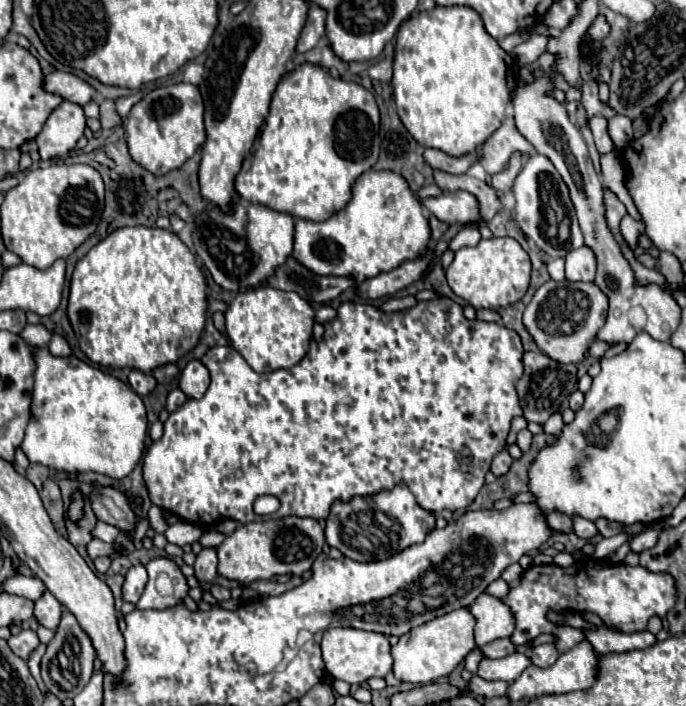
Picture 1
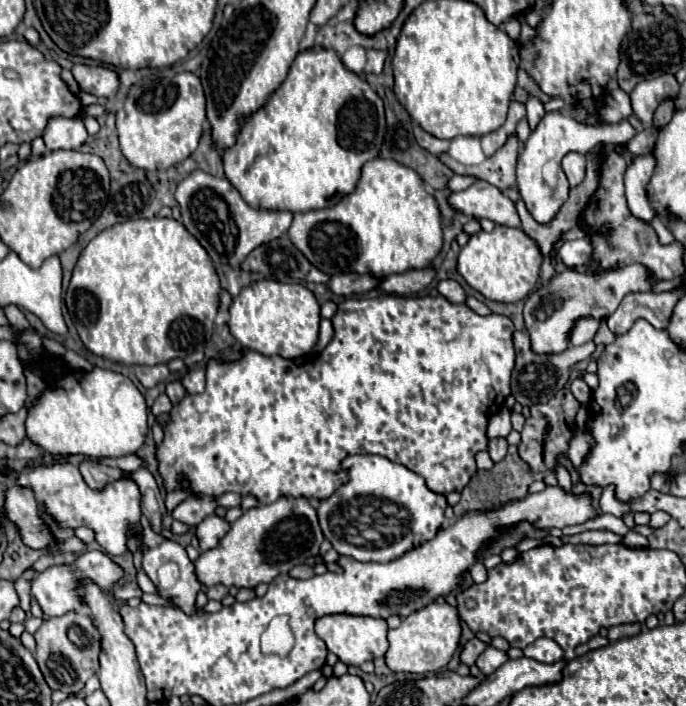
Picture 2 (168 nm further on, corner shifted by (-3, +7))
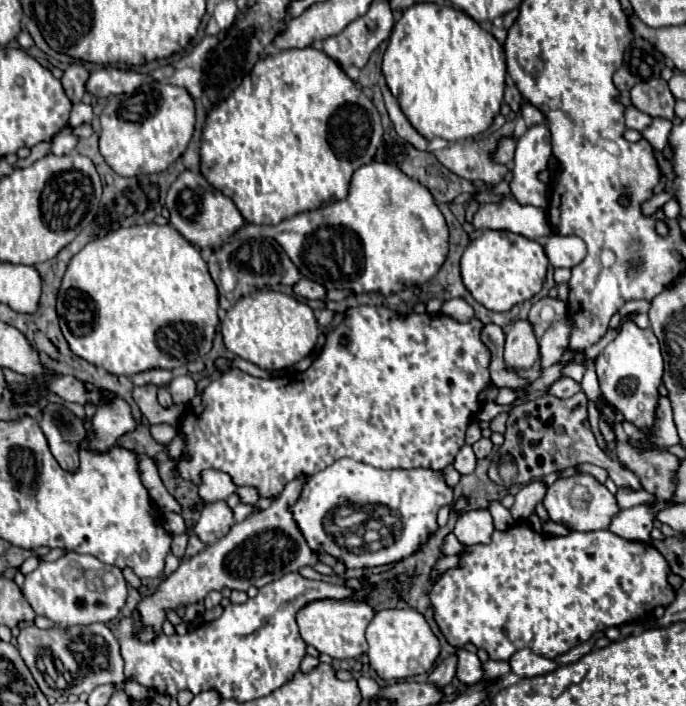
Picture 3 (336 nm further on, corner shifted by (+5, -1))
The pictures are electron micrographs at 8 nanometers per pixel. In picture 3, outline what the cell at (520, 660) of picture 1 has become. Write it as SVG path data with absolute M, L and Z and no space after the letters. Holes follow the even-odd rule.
M458 649L458 671L456 671L456 677L464 685L478 683L484 677L484 669L482 669L482 663L476 657L476 653L468 653L466 649Z

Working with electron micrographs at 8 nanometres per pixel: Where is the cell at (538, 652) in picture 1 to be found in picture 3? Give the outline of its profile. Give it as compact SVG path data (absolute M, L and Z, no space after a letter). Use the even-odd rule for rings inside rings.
M524 649L524 651L516 651L516 655L512 655L510 667L512 667L512 673L516 673L518 677L538 677L538 675L552 673L558 665L556 665L556 661L552 661L544 655L536 655L534 651Z

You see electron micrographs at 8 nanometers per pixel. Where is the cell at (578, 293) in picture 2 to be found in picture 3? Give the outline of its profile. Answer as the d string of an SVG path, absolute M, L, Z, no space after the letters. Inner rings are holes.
M516 319L512 329L506 333L504 359L506 365L514 369L530 369L540 361L540 345L528 319Z

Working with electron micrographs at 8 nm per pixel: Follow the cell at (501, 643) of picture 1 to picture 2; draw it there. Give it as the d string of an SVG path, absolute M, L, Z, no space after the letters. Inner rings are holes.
M474 637L474 639L470 639L470 641L464 645L462 653L460 653L460 663L468 665L468 667L472 667L472 665L474 665L474 661L476 661L476 657L480 655L480 651L484 651L484 647L488 647L488 643L478 641L476 637Z

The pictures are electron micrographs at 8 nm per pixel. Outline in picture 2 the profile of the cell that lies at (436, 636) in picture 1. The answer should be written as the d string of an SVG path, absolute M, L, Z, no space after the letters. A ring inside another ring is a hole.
M434 601L420 611L404 617L400 627L388 629L388 651L384 655L386 665L392 671L406 671L406 673L432 673L448 665L450 657L458 649L460 641L460 617L456 607Z

